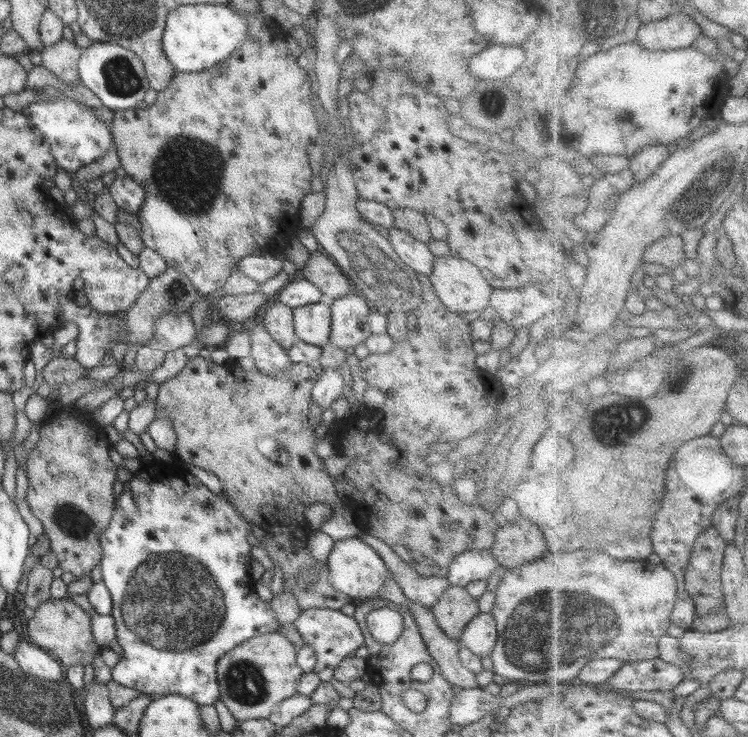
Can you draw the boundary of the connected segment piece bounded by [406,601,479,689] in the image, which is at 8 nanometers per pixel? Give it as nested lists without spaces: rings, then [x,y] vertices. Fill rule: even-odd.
[[[408,601],[408,604],[406,607],[412,613],[424,644],[430,656],[438,663],[442,676],[452,686],[478,688],[478,675],[460,662],[459,650],[462,644],[442,632],[430,608],[414,601]]]

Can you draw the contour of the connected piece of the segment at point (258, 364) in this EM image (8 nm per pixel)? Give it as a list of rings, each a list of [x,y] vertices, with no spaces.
[[[257,315],[246,325],[251,340],[249,356],[255,360],[255,367],[264,374],[277,375],[290,366],[287,349],[282,348],[267,331],[262,315]]]

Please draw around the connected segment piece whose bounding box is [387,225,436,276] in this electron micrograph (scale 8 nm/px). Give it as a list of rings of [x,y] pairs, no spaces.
[[[392,226],[387,239],[398,256],[418,274],[428,276],[433,269],[436,256],[428,249],[427,244],[416,240],[409,232]]]

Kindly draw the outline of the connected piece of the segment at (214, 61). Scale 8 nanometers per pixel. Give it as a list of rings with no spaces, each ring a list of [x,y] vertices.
[[[231,4],[181,5],[166,17],[162,50],[177,72],[202,72],[232,57],[244,43],[247,31],[244,16],[240,16]]]

